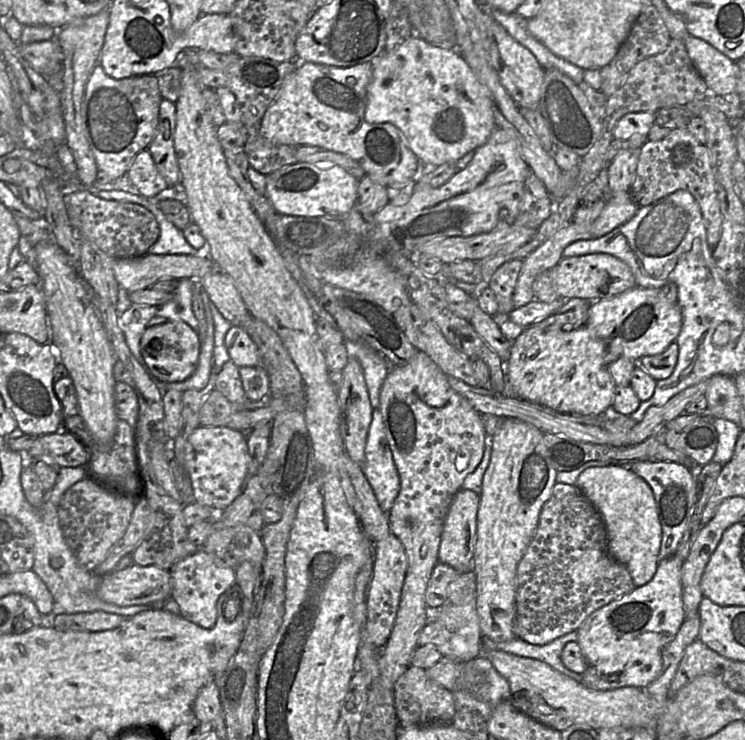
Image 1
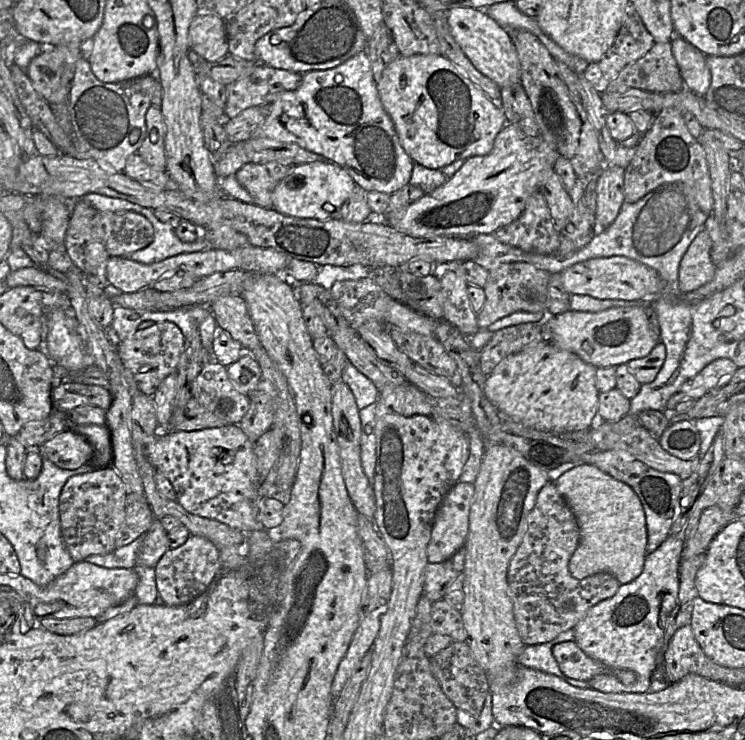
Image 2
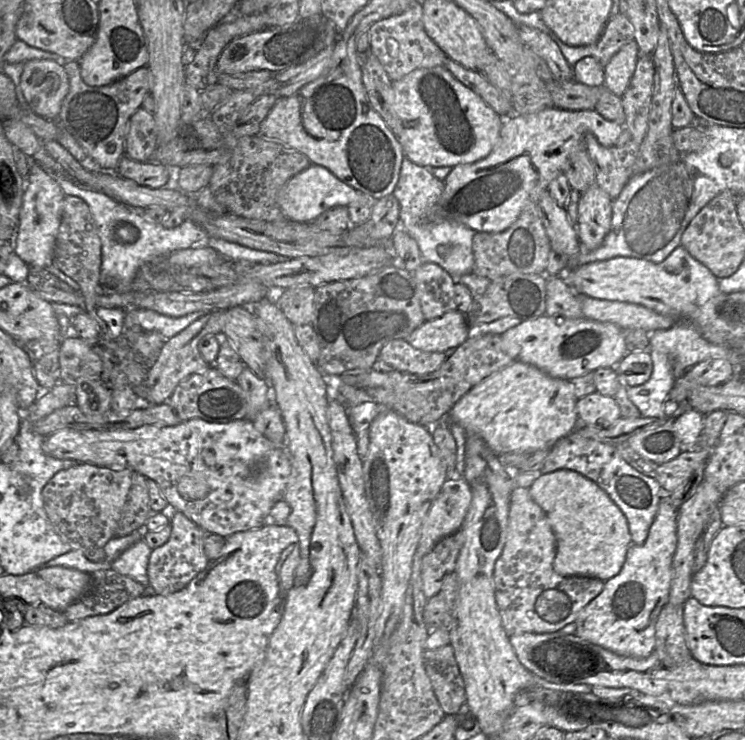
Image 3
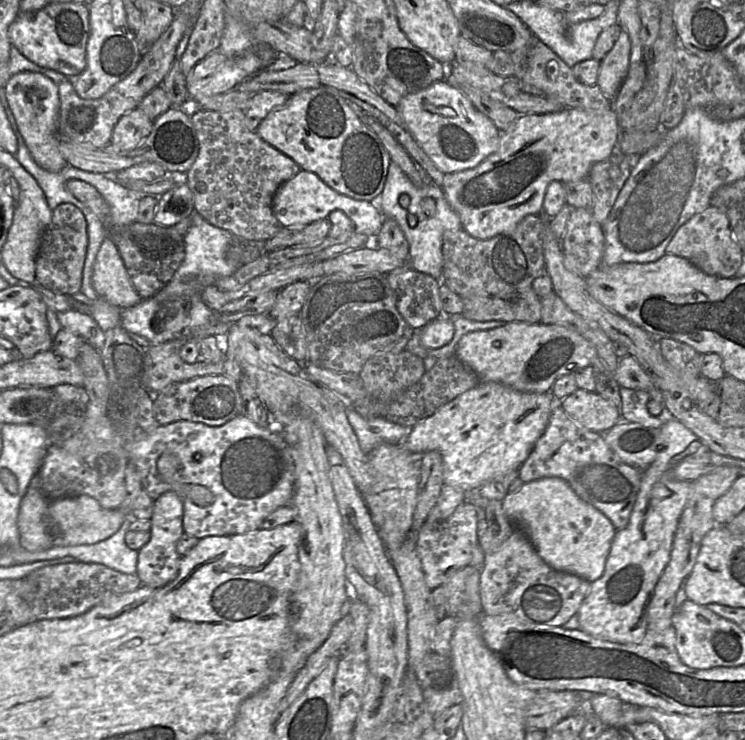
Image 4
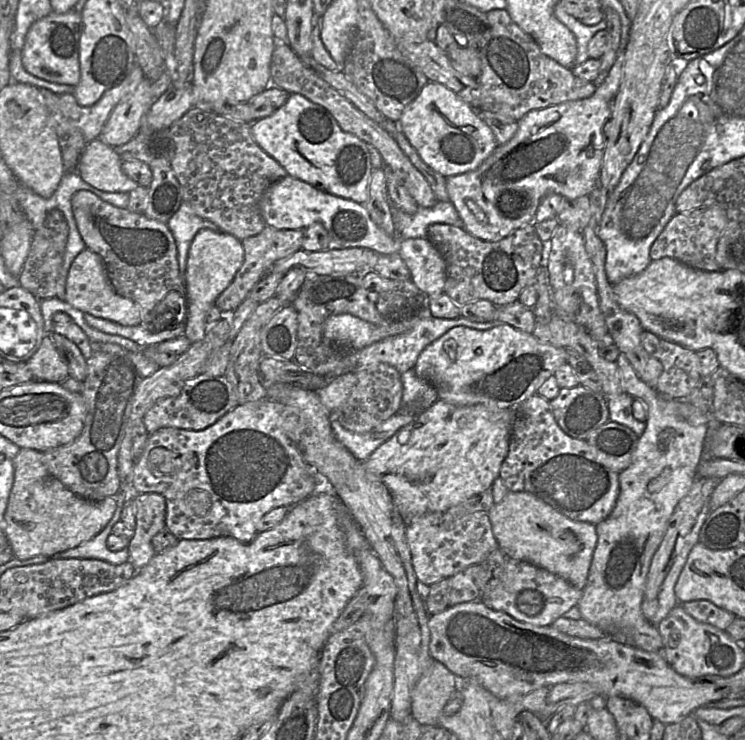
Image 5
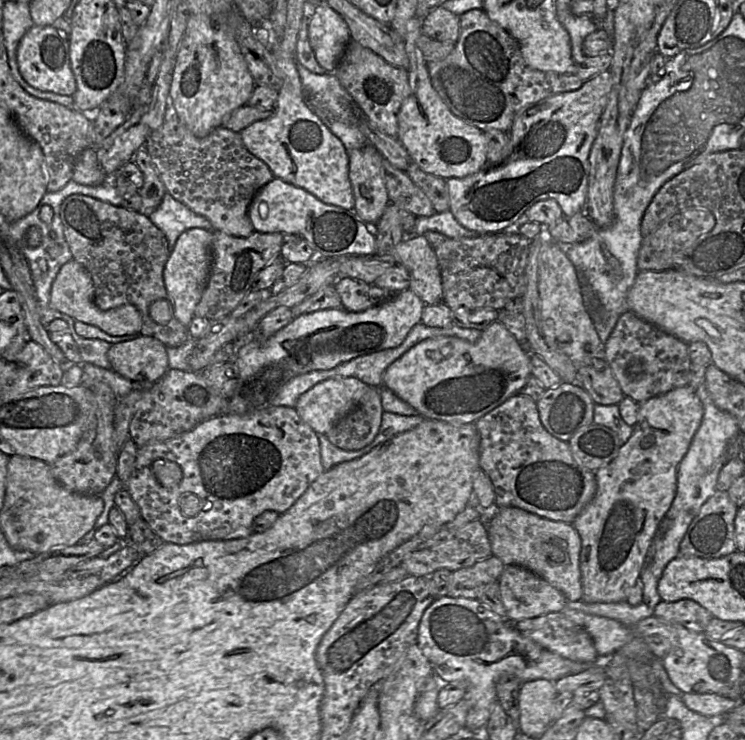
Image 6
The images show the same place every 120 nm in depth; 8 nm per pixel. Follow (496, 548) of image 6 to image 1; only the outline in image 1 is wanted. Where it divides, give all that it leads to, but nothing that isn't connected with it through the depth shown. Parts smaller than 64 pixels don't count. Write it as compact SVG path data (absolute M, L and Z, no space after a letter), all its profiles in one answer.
M608 465L585 469L575 486L601 515L610 555L627 567L636 587L648 583L657 570L662 539L655 499L649 484L630 468Z

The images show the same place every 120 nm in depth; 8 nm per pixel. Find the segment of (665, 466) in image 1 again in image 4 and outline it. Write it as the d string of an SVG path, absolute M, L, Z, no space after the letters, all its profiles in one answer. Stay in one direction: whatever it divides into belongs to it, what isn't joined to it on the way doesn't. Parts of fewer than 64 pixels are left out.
M555 403L544 433L535 443L527 459L518 468L518 478L524 483L546 477L558 477L565 480L579 498L600 510L612 522L616 530L620 530L629 522L641 486L642 471L623 463L606 444L601 433L584 428L565 412L559 403Z

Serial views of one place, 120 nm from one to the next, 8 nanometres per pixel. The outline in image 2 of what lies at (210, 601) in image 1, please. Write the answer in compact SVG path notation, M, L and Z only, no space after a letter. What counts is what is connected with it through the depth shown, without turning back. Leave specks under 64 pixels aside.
M191 534L187 541L169 549L154 567L158 600L169 606L182 606L204 593L222 569L219 550L208 539Z

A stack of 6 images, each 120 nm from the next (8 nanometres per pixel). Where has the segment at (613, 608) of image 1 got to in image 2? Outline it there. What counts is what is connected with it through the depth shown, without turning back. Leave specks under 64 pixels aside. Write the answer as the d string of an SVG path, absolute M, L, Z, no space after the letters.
M669 535L665 541L653 552L647 553L645 557L644 567L642 573L633 581L627 583L627 584L621 584L617 593L612 596L611 598L605 599L596 605L592 606L584 615L584 617L576 624L574 627L575 631L575 642L577 645L591 658L599 661L602 663L605 667L607 667L610 670L614 669L629 669L632 670L636 675L636 680L634 683L630 685L625 685L622 682L620 682L615 675L613 675L611 672L606 672L599 674L592 678L590 682L590 687L594 690L598 690L604 693L645 693L648 692L650 689L651 681L652 681L652 675L655 669L658 667L658 663L660 662L660 655L662 650L664 649L664 635L665 635L665 628L666 628L666 622L673 612L673 610L678 605L678 593L679 593L679 566L682 560L682 549L684 546L684 541L681 537L675 536L675 535Z

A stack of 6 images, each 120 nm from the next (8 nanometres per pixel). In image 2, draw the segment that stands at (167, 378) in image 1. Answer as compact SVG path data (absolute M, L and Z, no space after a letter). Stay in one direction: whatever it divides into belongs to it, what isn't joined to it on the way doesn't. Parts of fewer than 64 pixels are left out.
M164 321L138 329L118 342L117 350L124 366L132 374L138 390L146 395L153 395L163 379L177 370L184 345L185 337L181 329L173 322Z

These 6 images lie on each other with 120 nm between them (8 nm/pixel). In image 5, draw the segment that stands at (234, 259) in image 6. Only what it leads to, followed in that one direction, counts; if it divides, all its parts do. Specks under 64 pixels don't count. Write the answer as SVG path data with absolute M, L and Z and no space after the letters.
M265 226L259 234L241 240L244 250L243 263L235 274L232 282L217 297L214 305L223 314L234 312L248 296L250 290L270 270L276 261L301 250L303 236L303 230L279 230L274 227Z

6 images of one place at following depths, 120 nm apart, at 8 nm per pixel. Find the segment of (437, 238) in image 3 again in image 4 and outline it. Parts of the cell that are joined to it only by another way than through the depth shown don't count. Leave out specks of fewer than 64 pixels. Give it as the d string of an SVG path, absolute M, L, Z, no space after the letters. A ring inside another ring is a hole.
M391 163L383 191L379 196L378 205L382 214L395 220L404 233L409 244L408 263L410 263L410 266L442 281L443 233L447 230L459 230L462 228L460 217L449 205L442 187L433 183L416 186L398 165ZM427 197L433 198L436 202L436 210L433 216L426 216L422 209L422 201Z

